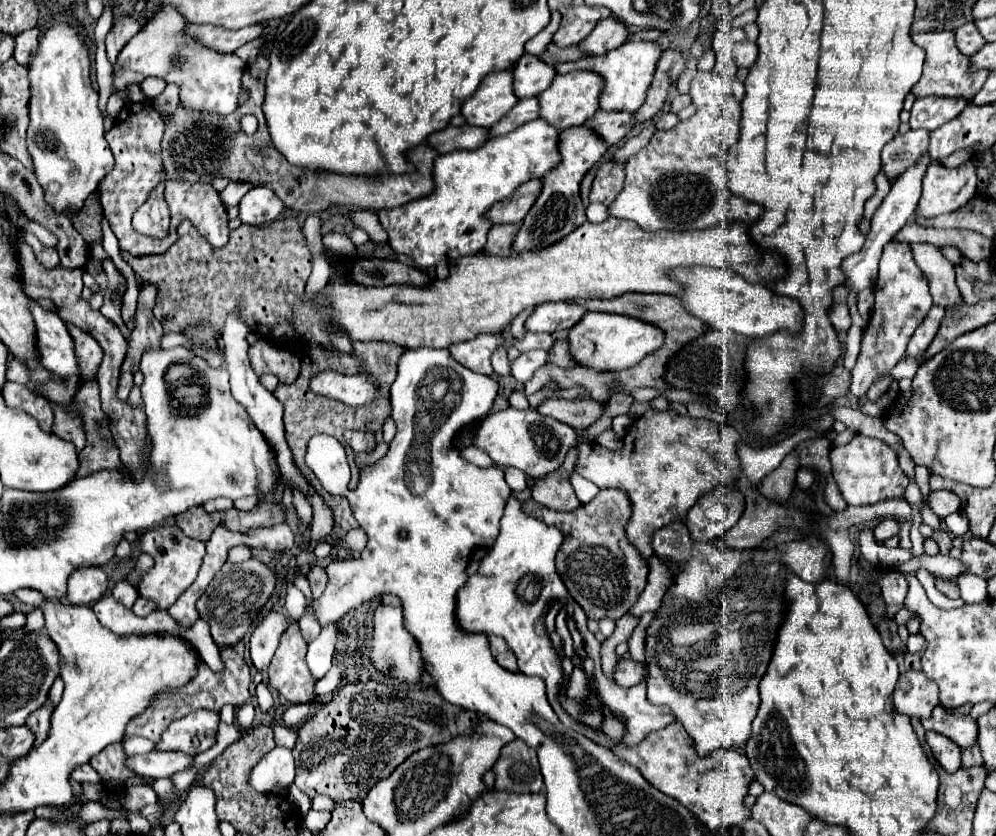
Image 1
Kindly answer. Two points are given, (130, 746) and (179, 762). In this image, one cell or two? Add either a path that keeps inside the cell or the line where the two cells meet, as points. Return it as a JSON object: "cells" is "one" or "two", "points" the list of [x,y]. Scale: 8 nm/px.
{"cells":"two","points":[[128,757],[150,754],[151,752],[153,752],[153,750],[156,749]]}

